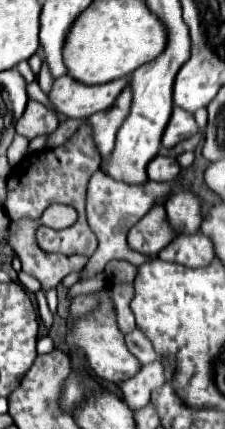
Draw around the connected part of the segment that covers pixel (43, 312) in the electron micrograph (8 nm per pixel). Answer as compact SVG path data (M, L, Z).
M43 289L37 293L37 305L38 315L41 321L43 321L43 325L49 329L51 327L51 323L53 323L53 315L51 315L46 297L43 295Z

